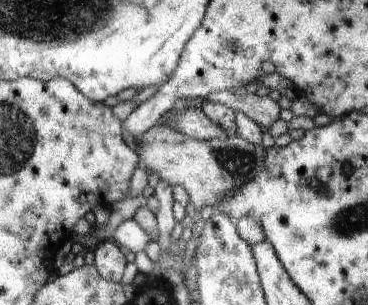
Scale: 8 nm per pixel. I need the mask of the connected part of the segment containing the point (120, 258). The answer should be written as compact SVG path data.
M111 240L98 244L93 251L95 255L94 266L101 275L108 281L120 283L128 264L126 255Z

